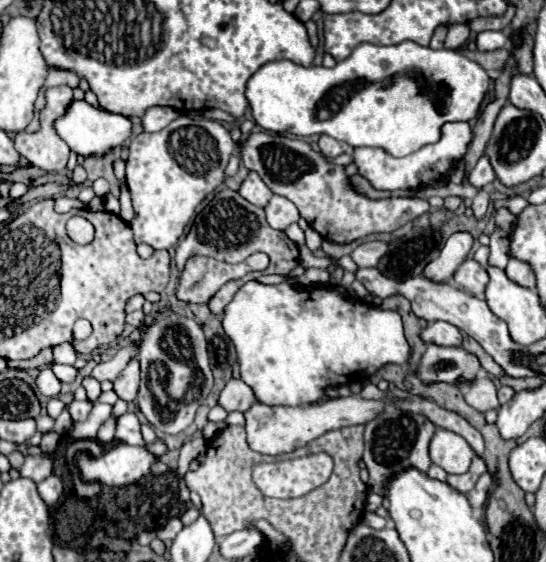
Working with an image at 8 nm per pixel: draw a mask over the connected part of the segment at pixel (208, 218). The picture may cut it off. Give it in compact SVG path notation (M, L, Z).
M222 188L222 190L220 190L218 194L214 194L214 198L204 206L204 210L196 214L194 224L190 226L190 232L186 234L186 238L184 238L184 240L178 244L178 248L176 248L176 264L178 264L178 268L182 268L184 262L186 262L192 254L194 254L194 256L196 256L196 254L202 254L202 256L210 256L210 258L216 258L216 260L222 260L222 262L228 262L228 264L236 264L236 262L242 262L242 260L246 260L248 256L252 256L252 254L256 254L256 252L268 254L270 266L268 266L264 272L248 274L248 276L244 276L244 278L230 280L226 286L222 286L222 288L208 300L208 308L210 308L212 314L220 314L220 312L224 310L224 306L232 300L232 296L236 294L236 290L238 290L246 280L256 278L256 276L260 276L260 274L288 274L288 272L292 272L292 270L298 266L298 246L296 246L284 232L274 230L274 228L268 226L268 222L266 222L266 218L264 218L264 210L258 208L258 206L254 206L254 204L250 204L248 200L244 200L238 192L234 192L234 190L230 190L230 188Z

